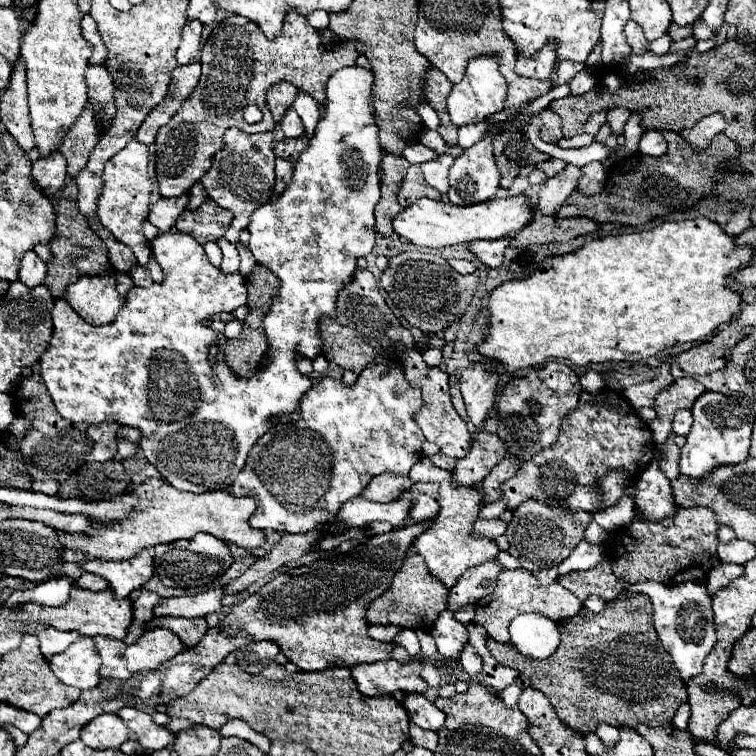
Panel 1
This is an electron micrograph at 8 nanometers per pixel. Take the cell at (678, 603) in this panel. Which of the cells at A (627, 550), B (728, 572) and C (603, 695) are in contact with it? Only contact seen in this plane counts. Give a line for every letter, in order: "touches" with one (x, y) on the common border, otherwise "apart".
A: touches (664, 583)
B: touches (706, 589)
C: touches (657, 635)

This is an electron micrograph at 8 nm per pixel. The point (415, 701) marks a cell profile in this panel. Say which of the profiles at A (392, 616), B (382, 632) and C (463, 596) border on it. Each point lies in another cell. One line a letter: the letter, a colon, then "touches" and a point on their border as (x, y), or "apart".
A: apart
B: apart
C: apart

